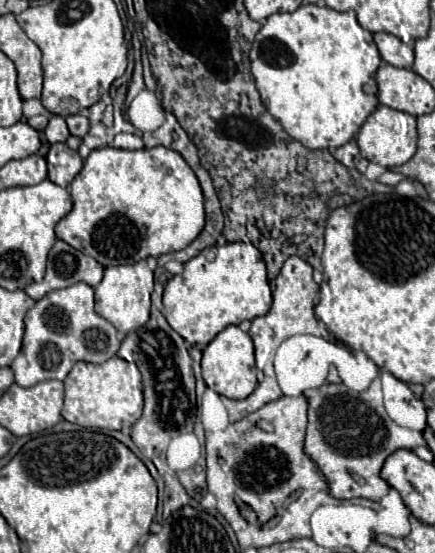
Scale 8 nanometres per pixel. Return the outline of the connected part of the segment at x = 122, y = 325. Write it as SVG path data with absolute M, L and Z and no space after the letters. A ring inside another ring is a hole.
M145 261L133 265L107 267L101 283L95 287L95 313L111 321L117 331L129 333L145 325L150 318L151 291L153 291L153 271Z

